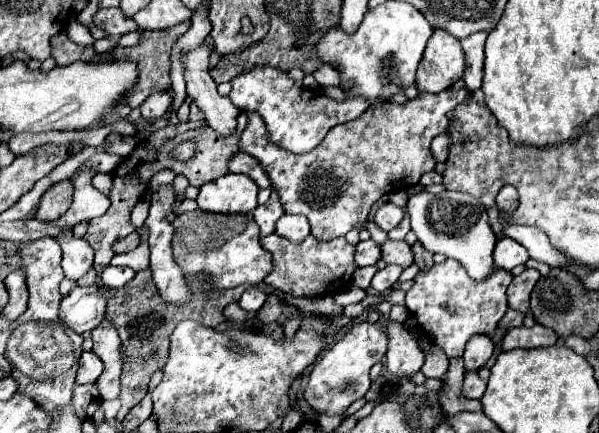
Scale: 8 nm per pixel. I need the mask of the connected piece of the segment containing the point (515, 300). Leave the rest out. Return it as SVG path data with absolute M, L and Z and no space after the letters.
M527 268L525 272L521 272L519 276L513 278L513 282L509 284L509 290L507 290L509 308L519 310L523 314L529 312L529 296L531 296L531 290L533 290L535 282L539 280L539 276L541 274L537 270Z

